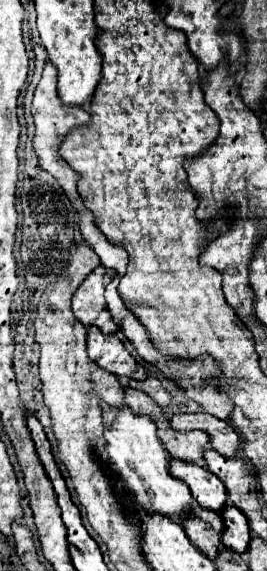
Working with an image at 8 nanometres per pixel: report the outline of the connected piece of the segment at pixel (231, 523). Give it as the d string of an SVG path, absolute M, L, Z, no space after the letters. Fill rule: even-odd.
M226 505L220 515L224 517L222 543L228 549L236 549L238 553L244 553L248 549L248 541L250 541L250 529L248 529L248 521L246 521L244 513L240 513L236 507Z

